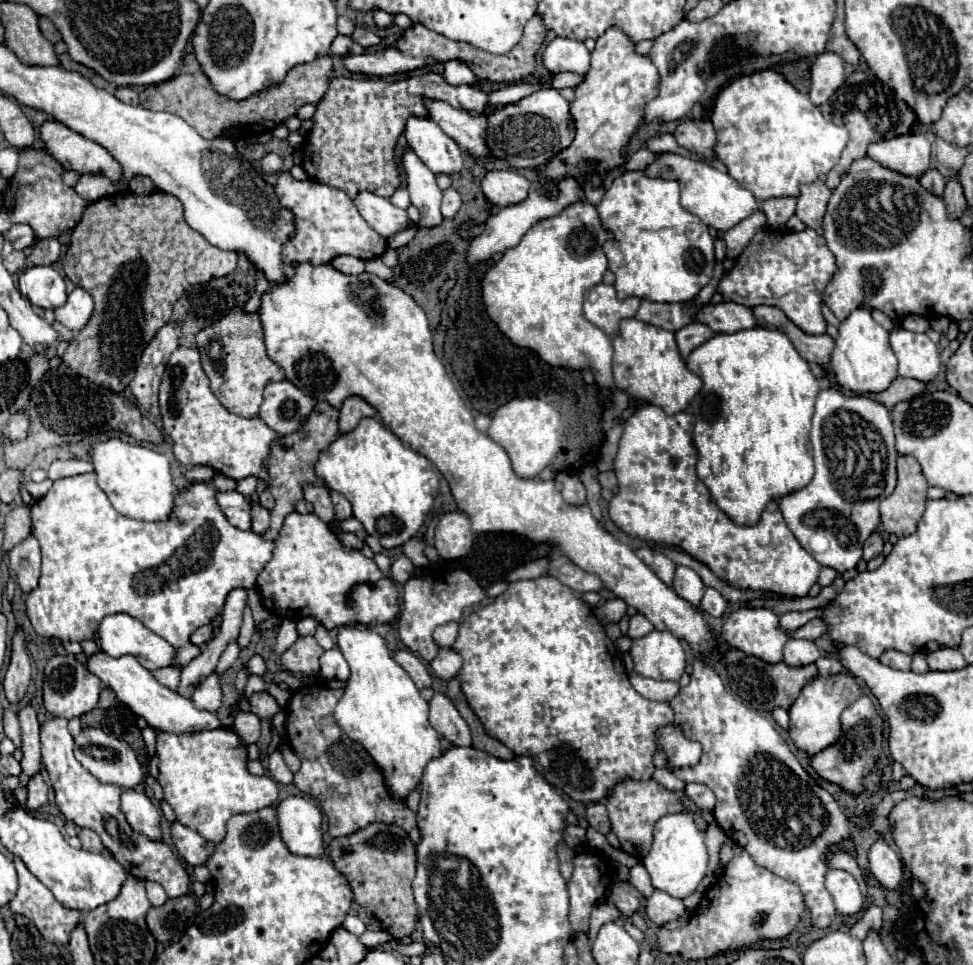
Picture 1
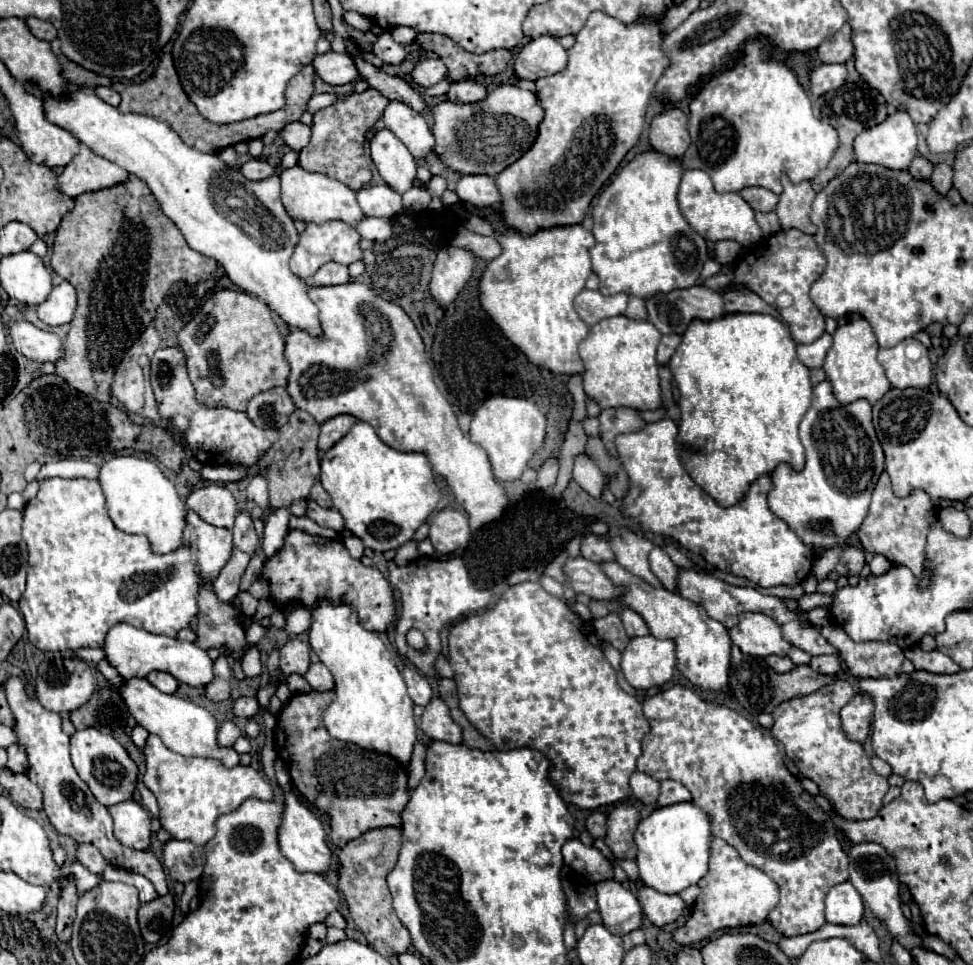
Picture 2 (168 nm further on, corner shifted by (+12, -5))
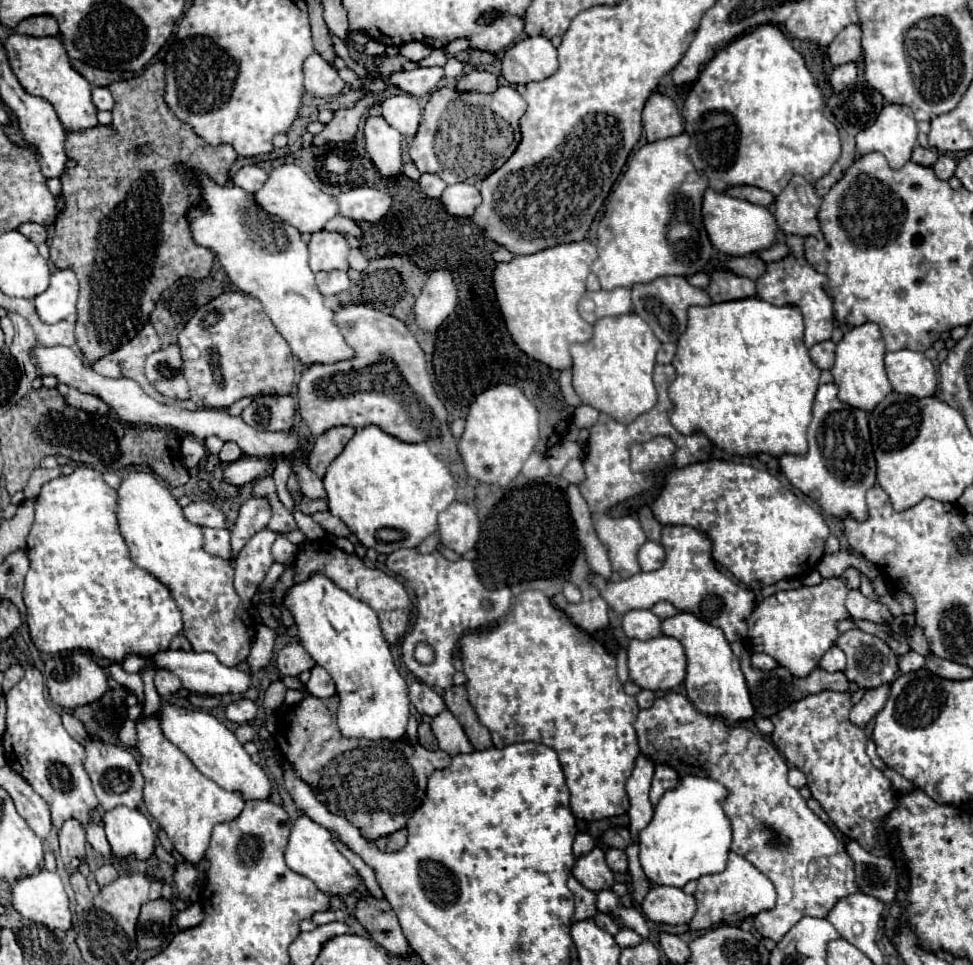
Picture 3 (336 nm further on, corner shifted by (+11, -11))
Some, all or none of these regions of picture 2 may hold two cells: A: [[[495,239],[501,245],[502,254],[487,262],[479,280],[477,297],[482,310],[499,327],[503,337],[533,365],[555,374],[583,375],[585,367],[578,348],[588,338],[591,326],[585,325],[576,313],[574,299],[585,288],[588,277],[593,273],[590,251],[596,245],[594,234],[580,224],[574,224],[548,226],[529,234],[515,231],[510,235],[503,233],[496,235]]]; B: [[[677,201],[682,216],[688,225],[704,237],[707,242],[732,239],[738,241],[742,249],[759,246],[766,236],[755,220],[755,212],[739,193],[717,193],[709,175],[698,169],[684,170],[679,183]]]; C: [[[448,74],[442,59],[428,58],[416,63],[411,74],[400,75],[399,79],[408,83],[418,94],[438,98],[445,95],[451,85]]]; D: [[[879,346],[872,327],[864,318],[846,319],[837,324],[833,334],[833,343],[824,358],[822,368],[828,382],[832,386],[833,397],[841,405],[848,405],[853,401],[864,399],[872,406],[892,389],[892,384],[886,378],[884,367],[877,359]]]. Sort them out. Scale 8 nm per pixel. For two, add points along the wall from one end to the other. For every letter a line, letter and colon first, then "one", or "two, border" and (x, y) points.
A: one
B: one
C: two, border (411, 74), (411, 77), (422, 86), (430, 86), (439, 83), (445, 78), (447, 79)
D: one

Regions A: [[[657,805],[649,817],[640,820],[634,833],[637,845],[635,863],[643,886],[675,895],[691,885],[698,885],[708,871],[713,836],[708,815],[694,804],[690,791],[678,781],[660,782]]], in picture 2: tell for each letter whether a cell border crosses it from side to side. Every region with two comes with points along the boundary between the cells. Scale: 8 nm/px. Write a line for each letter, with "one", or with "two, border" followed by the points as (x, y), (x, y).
A: two, border (692, 802), (679, 802), (658, 806)

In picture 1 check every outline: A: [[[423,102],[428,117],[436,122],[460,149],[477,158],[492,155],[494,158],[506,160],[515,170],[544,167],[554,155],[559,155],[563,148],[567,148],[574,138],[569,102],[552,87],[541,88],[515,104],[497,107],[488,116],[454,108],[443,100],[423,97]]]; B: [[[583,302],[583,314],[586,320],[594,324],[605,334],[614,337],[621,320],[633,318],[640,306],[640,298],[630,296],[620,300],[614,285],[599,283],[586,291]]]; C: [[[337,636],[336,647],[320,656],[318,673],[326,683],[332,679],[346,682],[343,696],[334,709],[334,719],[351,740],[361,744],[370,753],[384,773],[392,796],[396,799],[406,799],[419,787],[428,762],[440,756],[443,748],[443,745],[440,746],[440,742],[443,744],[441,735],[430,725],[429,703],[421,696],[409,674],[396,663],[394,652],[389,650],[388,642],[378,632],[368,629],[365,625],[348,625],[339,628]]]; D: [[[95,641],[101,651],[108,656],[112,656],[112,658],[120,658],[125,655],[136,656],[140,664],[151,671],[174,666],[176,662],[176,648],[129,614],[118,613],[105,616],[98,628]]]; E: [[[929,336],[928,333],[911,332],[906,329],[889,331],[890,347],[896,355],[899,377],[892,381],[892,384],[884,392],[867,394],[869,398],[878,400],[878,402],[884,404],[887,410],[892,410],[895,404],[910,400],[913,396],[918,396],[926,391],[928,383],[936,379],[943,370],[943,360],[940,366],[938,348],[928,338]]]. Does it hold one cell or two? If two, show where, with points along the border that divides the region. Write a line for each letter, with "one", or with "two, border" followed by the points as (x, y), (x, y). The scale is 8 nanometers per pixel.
A: two, border (486, 116), (483, 139), (489, 154)
B: one
C: two, border (337, 646), (349, 667), (349, 676), (346, 682)
D: one
E: two, border (899, 377), (904, 376), (918, 379), (925, 386)

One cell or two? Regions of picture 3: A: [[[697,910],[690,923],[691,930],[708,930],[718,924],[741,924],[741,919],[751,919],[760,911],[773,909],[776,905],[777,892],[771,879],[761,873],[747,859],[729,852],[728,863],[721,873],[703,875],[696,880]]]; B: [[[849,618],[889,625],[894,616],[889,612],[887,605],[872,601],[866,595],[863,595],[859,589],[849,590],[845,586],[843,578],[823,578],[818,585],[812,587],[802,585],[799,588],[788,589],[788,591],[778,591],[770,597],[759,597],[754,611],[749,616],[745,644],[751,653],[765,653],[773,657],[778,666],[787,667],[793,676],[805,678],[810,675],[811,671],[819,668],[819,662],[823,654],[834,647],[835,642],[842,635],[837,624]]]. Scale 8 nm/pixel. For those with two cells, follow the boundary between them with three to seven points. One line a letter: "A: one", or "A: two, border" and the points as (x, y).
A: one
B: two, border (849, 590), (844, 604), (850, 617)

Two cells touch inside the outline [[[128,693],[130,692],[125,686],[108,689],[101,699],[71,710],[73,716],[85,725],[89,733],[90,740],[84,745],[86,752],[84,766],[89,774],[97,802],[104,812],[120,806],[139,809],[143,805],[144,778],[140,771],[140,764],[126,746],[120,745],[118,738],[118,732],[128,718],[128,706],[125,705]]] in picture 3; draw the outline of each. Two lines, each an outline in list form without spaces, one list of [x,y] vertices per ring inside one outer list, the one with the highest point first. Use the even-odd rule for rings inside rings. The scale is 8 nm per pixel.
[[[125,686],[108,689],[101,699],[71,710],[73,716],[85,725],[90,740],[120,745],[118,732],[128,718],[128,706],[125,705],[128,693]]]
[[[89,740],[85,745],[86,758],[84,766],[89,774],[93,792],[97,797],[100,808],[107,812],[115,807],[139,809],[142,802],[144,778],[140,764],[126,746],[105,744],[99,740]]]

